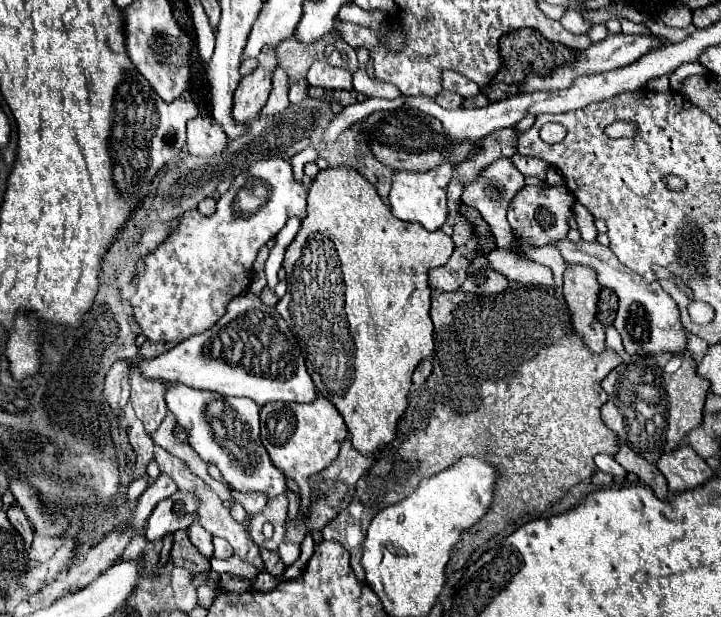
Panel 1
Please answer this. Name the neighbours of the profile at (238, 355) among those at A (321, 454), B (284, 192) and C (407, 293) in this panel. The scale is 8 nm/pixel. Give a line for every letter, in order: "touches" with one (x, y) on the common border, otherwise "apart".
A: touches (290, 402)
B: touches (213, 324)
C: touches (299, 349)

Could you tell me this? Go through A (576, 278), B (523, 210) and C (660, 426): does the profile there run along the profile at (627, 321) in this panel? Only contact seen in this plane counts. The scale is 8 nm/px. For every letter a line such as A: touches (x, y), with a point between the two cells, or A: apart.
A: touches (591, 269)
B: touches (558, 239)
C: touches (648, 354)

